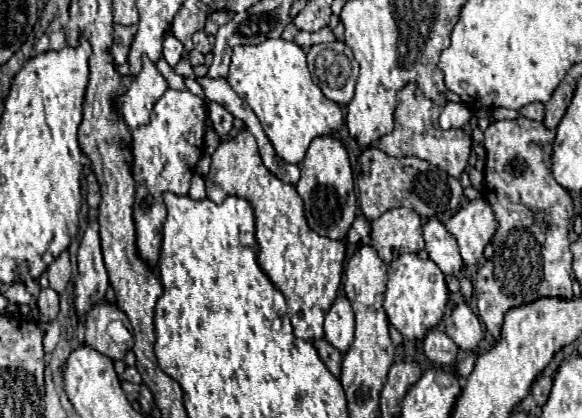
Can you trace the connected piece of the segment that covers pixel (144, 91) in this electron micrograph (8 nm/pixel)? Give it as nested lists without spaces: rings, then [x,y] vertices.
[[[146,55],[142,59],[142,63],[144,63],[144,67],[142,67],[140,75],[130,79],[128,89],[122,97],[122,115],[130,129],[150,123],[148,115],[150,115],[156,99],[160,99],[160,95],[168,89],[166,79],[162,77],[162,73],[156,69],[156,65]]]

